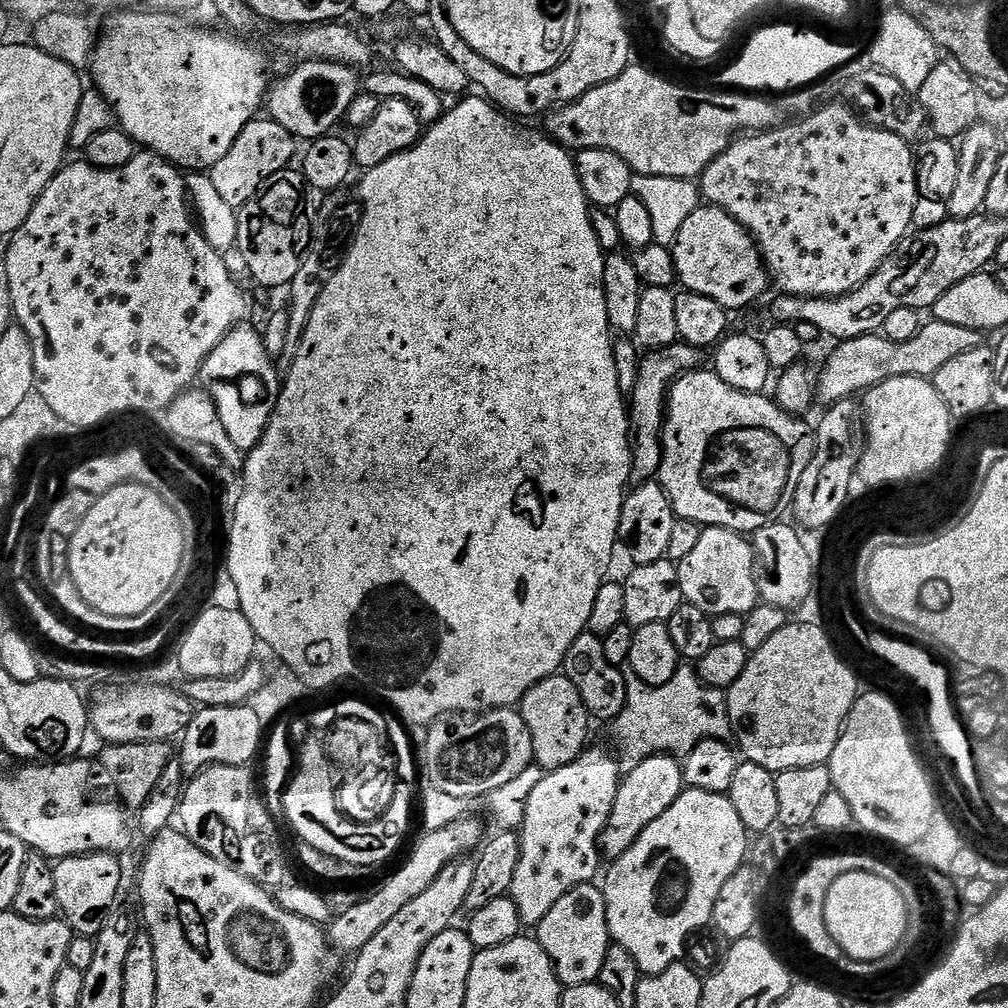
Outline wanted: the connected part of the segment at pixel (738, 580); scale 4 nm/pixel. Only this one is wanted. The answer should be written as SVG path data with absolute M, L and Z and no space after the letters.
M705 527L698 538L698 546L694 546L693 553L679 561L678 567L685 601L698 606L698 610L702 610L707 616L715 618L734 614L747 617L748 613L758 607L760 591L756 585L756 555L751 543L739 532L731 532L728 528Z

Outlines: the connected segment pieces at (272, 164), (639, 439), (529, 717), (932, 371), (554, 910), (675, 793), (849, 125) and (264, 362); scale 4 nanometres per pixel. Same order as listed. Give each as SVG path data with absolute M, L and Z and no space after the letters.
M257 118L234 138L234 146L210 170L214 186L220 191L221 197L229 206L237 210L243 208L246 202L259 196L262 189L273 176L285 171L296 152L298 141L282 126L271 118Z
M677 342L668 348L649 351L640 361L638 382L634 382L634 390L630 397L628 423L632 437L632 480L648 482L660 471L660 463L664 457L664 418L668 407L668 393L672 391L679 376L686 372L695 372L701 367L701 349L692 348L689 344Z
M557 674L535 684L524 695L524 699L520 701L518 711L523 716L526 726L530 730L532 759L537 765L541 764L541 769L551 770L553 768L570 766L570 762L577 760L589 747L588 724L590 725L590 717L586 706L582 702L582 694L578 694L578 686L574 686L574 682L570 682L568 676Z
M932 318L921 327L920 333L910 342L890 342L882 334L859 336L835 345L836 349L828 356L828 361L820 368L820 376L815 377L815 399L831 406L859 397L868 389L886 382L890 378L903 376L935 377L946 362L958 358L958 354L966 354L966 350L974 350L985 343L985 333L978 330L966 330L966 326L950 326L950 322Z
M595 883L579 884L574 890L562 894L562 898L550 906L550 914L542 918L535 932L535 939L552 959L556 977L564 988L599 981L602 961L606 959L610 947L610 937L604 893Z
M671 754L651 756L633 765L628 771L621 779L620 789L614 798L614 810L599 842L603 855L612 862L622 858L622 854L626 854L626 850L638 842L642 830L646 830L650 822L662 818L662 814L666 814L666 810L678 802L686 787L681 761Z
M847 103L828 104L817 112L809 114L805 120L785 122L778 128L769 128L755 134L744 134L733 140L732 145L705 170L698 183L703 199L711 207L721 208L730 214L751 234L758 245L763 267L768 267L774 283L786 296L844 296L862 286L882 266L882 262L900 245L900 241L909 235L913 227L914 210L919 200L919 182L917 180L917 157L913 145L908 144L898 134L874 127L861 118Z
M237 326L210 350L200 367L199 379L210 394L222 418L222 427L230 434L230 442L242 453L249 453L258 446L262 434L276 409L276 400L282 387L281 373L276 373L274 357L264 349L264 337L252 328Z

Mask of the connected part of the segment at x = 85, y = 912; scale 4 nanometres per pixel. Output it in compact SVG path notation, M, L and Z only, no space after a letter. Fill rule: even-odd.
M110 852L61 859L54 868L54 890L58 890L60 916L80 938L95 938L105 928L108 911L116 904L120 892L120 864Z

